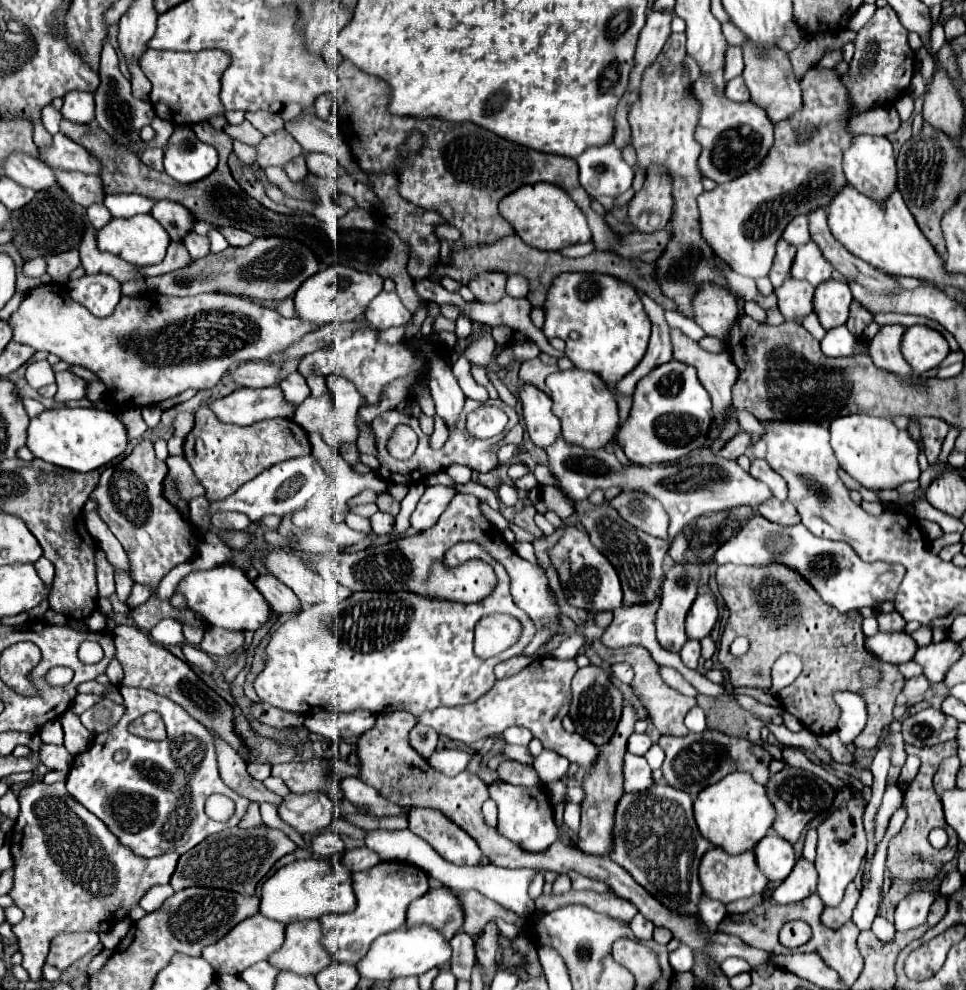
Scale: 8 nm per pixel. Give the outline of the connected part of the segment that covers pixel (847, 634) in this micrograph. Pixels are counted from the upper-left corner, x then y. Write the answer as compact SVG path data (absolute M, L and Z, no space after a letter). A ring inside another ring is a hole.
M721 564L717 568L719 592L729 608L729 620L725 624L725 634L719 644L721 666L729 674L731 686L771 686L771 666L783 652L795 652L803 660L801 676L781 690L781 702L787 712L797 716L805 728L813 734L829 734L837 728L840 709L833 700L835 692L851 690L861 692L867 700L869 720L865 730L855 738L855 746L861 750L877 748L885 728L893 722L895 698L905 686L905 676L895 664L881 662L865 650L865 634L861 630L863 616L859 610L837 612L833 606L825 604L815 588L799 572L791 570L785 564L767 564L767 566L737 566ZM791 596L795 602L795 616L779 610L779 598ZM737 636L749 638L749 650L743 656L733 656L729 652L731 642ZM859 668L877 668L881 680L875 686L861 682Z

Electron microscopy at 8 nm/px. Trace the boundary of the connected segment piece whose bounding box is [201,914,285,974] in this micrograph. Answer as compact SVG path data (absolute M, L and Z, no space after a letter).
M251 916L243 922L239 922L235 928L231 928L231 932L227 932L227 936L223 936L223 940L217 940L215 944L209 944L203 948L201 956L213 966L213 970L217 974L241 974L245 968L267 960L267 956L271 952L275 952L275 948L279 948L279 944L283 944L283 924L267 920L265 916Z

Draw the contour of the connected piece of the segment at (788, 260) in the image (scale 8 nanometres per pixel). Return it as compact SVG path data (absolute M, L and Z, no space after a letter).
M783 238L777 242L777 254L775 254L775 260L773 260L773 266L771 266L771 272L769 272L769 280L773 286L779 286L787 276L789 276L789 270L791 270L791 264L793 264L793 258L795 258L795 246L785 242Z

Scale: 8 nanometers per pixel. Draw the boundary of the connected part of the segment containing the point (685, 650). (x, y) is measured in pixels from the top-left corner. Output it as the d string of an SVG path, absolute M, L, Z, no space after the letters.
M687 640L679 654L681 654L681 658L683 658L683 664L685 664L687 668L695 670L695 668L699 666L697 660L701 658L701 646L699 646L699 642L695 642L695 640Z

